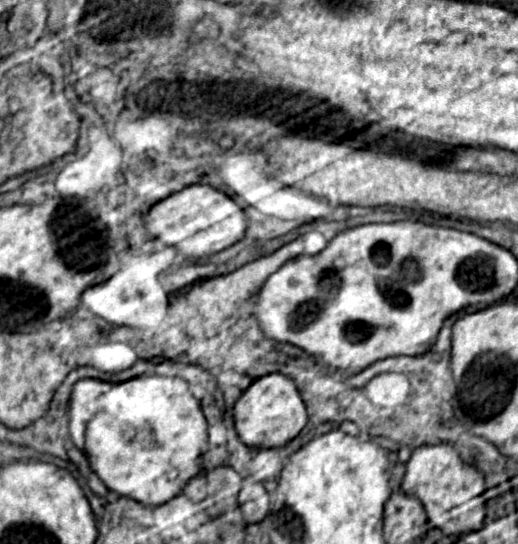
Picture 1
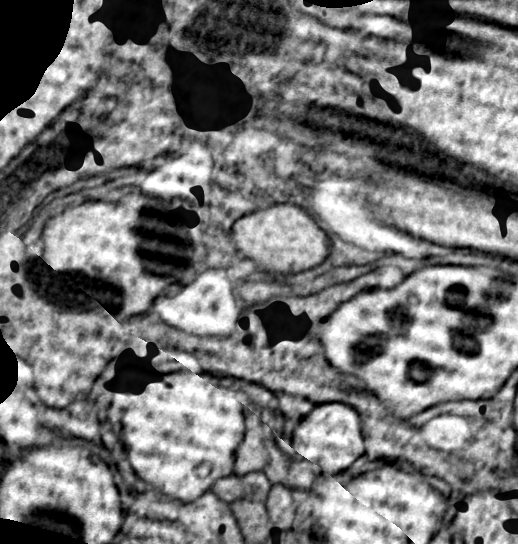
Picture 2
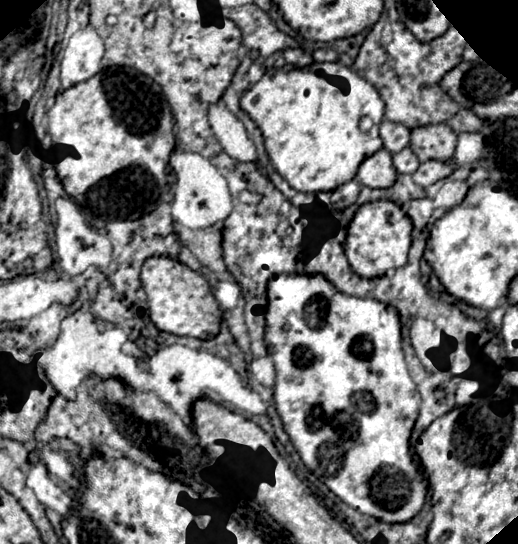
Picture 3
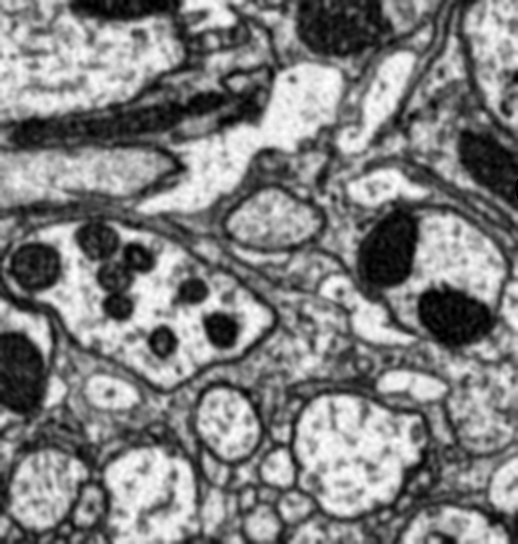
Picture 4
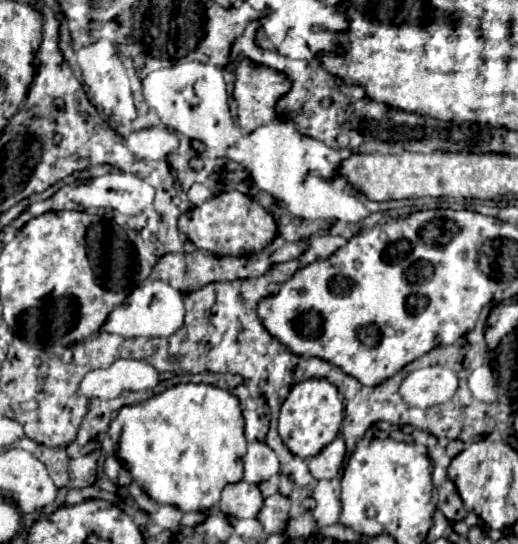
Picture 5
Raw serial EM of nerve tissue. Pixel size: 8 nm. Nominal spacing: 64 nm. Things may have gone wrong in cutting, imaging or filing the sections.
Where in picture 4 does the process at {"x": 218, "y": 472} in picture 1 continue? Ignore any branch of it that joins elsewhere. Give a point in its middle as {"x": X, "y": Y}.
{"x": 269, "y": 495}

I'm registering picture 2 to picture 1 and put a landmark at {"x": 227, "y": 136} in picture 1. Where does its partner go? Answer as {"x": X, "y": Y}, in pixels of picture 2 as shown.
{"x": 318, "y": 160}

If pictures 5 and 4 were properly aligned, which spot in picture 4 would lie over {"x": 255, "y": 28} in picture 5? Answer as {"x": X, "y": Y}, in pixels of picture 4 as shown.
{"x": 243, "y": 22}

